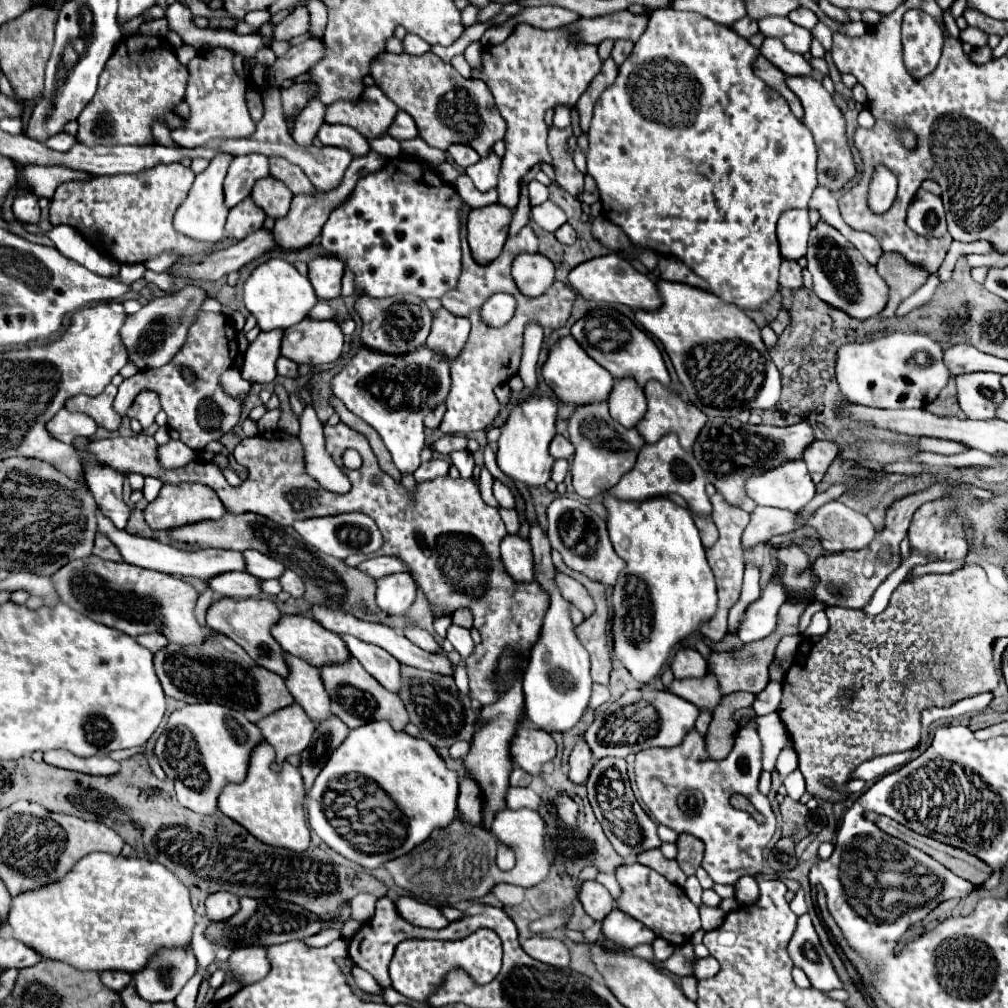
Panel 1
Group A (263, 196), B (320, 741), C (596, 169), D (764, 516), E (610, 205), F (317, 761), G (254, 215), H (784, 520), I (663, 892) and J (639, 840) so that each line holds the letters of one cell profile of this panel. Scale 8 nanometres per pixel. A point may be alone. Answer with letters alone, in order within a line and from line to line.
A
B F
C E
D H
G
I
J

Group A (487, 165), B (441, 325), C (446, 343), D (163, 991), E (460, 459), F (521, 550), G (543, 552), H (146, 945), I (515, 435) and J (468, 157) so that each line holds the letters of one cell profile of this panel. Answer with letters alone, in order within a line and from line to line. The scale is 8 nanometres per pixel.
A
B C
D
E
F
G
H
I
J

